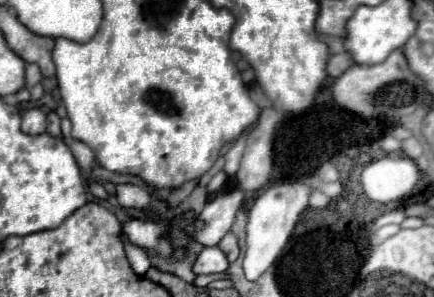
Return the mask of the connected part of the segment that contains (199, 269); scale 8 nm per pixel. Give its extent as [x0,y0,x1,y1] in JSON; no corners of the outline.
[193,245,229,275]

